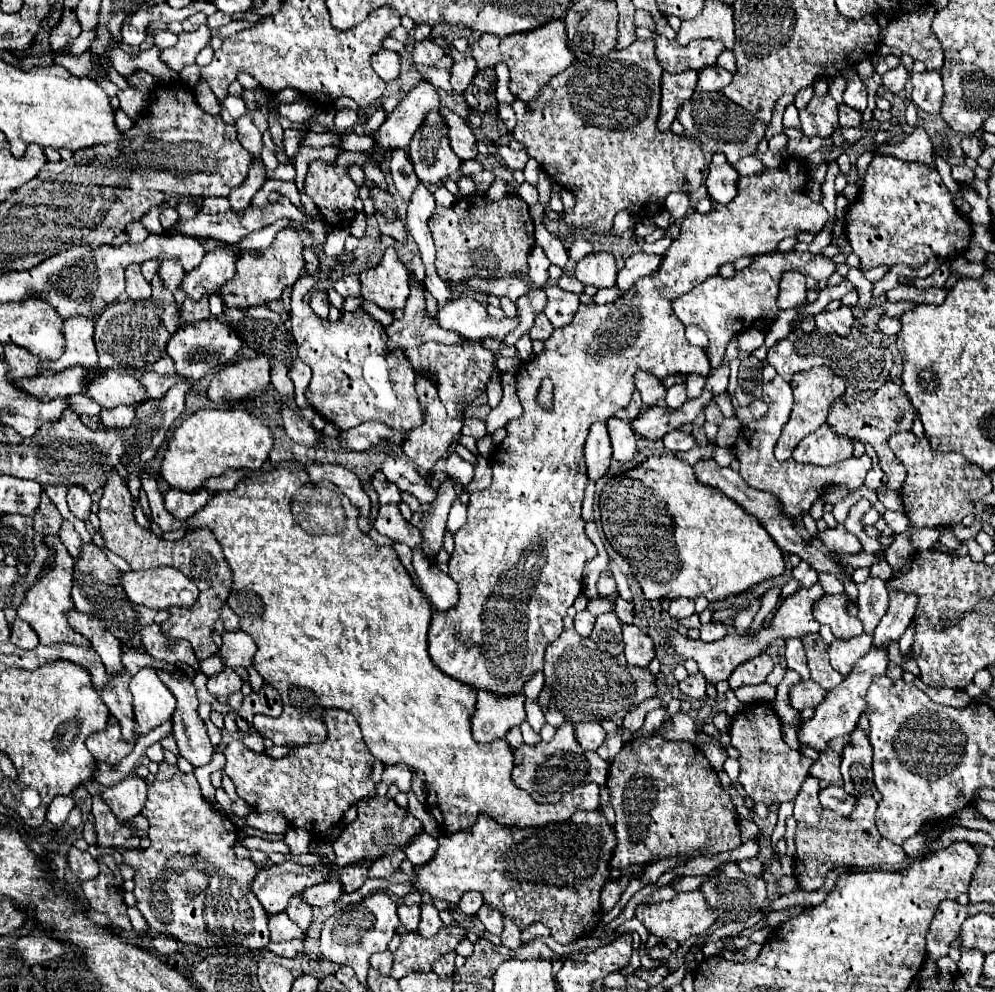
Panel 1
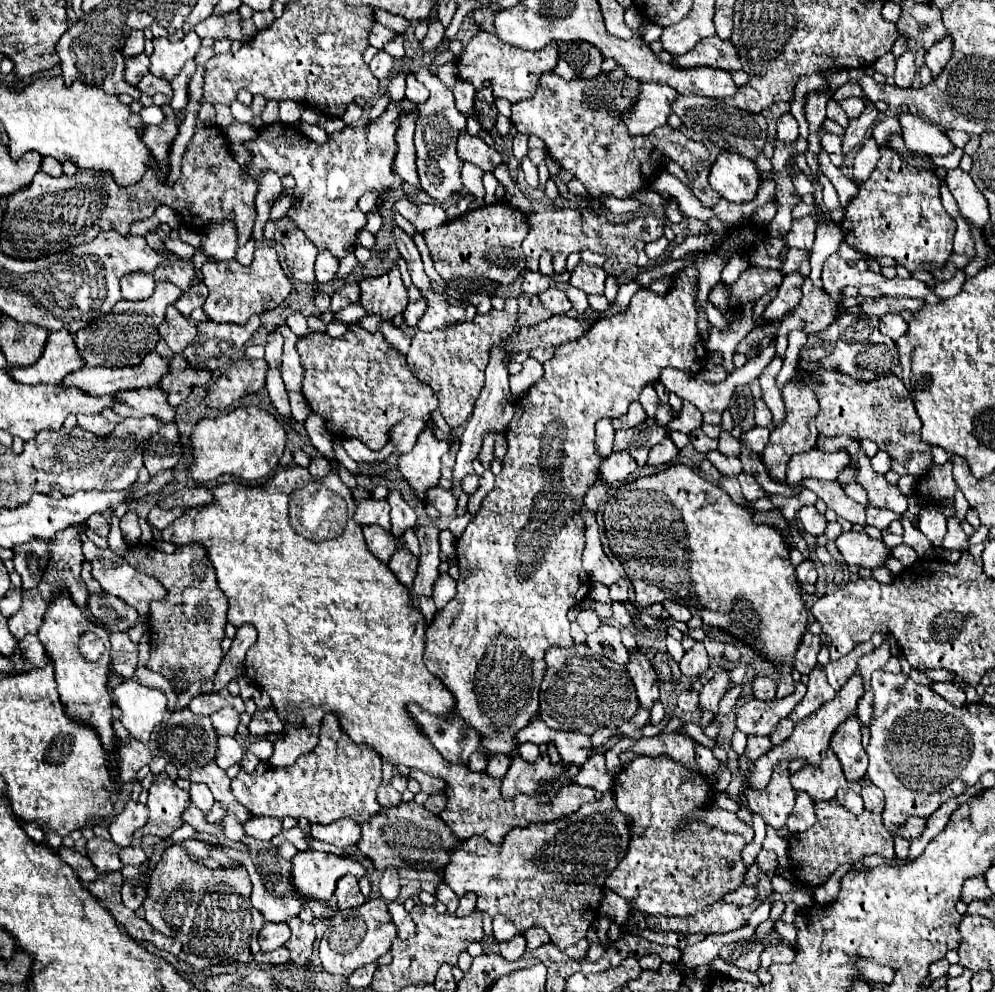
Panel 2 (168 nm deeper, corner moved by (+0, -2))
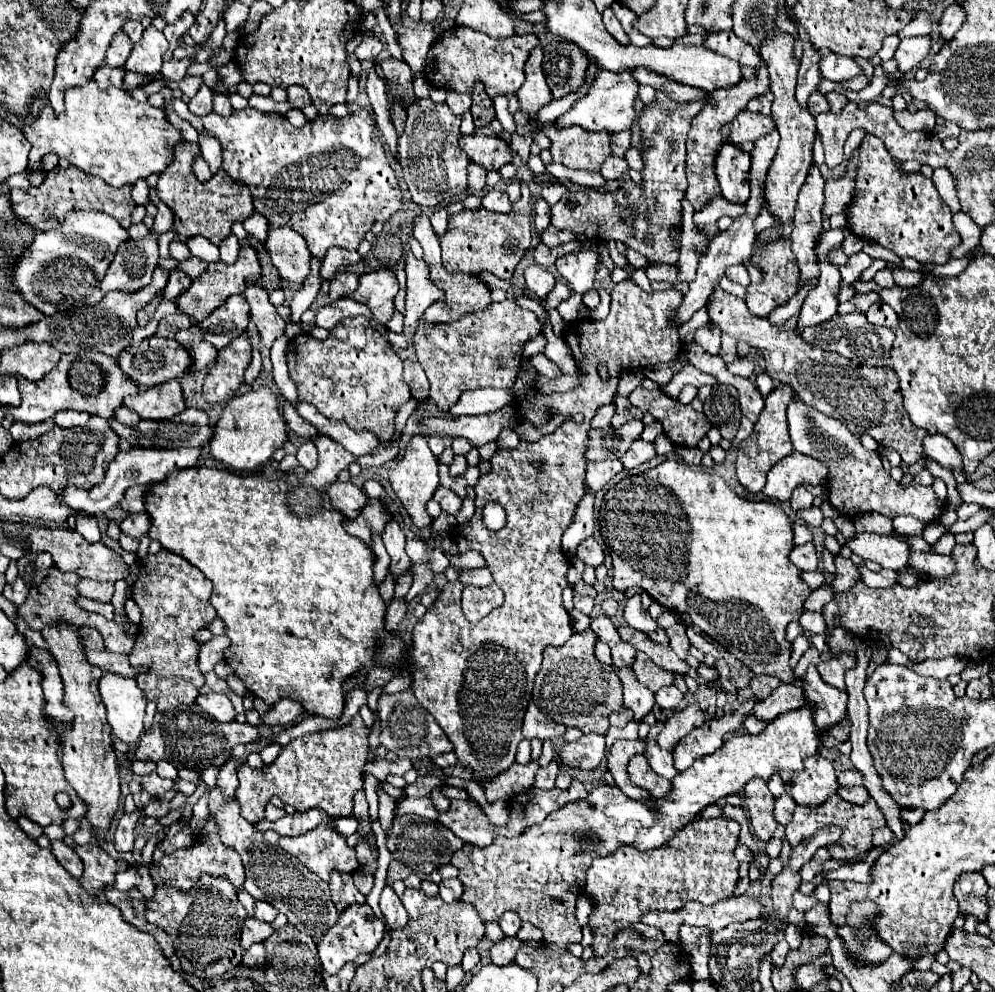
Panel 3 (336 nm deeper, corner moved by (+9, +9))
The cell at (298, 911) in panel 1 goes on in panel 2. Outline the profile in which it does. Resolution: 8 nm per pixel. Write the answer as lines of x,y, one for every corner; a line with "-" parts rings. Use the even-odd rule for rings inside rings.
293,916
289,920
291,928
291,938
285,944
291,950
291,960
297,966
309,964
311,952
313,952
313,942
315,942
315,928
309,922
303,922
299,916

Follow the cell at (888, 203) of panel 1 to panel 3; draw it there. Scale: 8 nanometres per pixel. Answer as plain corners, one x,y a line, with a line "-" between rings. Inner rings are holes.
866,135
862,139
856,189
858,193
848,209
848,229
854,235
866,241
876,241
896,255
912,257
920,263
948,263
952,249
960,245
952,213
942,205
932,181
922,173
900,173
878,137

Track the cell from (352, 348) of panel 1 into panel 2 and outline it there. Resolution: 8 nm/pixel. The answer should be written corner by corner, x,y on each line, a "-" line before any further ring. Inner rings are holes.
351,322
341,338
331,338
327,332
311,332
299,338
297,350
305,368
303,396
311,410
325,420
333,436
359,438
371,450
381,450
391,426
405,416
429,420
439,402
431,388
411,374
401,352
381,346
381,336
375,336
375,342
365,346
365,334
359,322

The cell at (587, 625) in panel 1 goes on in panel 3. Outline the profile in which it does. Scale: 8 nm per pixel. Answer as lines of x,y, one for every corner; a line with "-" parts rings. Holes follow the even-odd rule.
574,595
574,607
586,615
590,615
592,607
594,607
594,599
588,595

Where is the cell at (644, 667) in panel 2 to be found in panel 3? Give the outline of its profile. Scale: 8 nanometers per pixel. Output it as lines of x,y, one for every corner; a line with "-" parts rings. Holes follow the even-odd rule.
620,669
618,675
624,687
624,707
630,709
634,713
634,721
640,723
654,707
654,693
636,681
632,669

